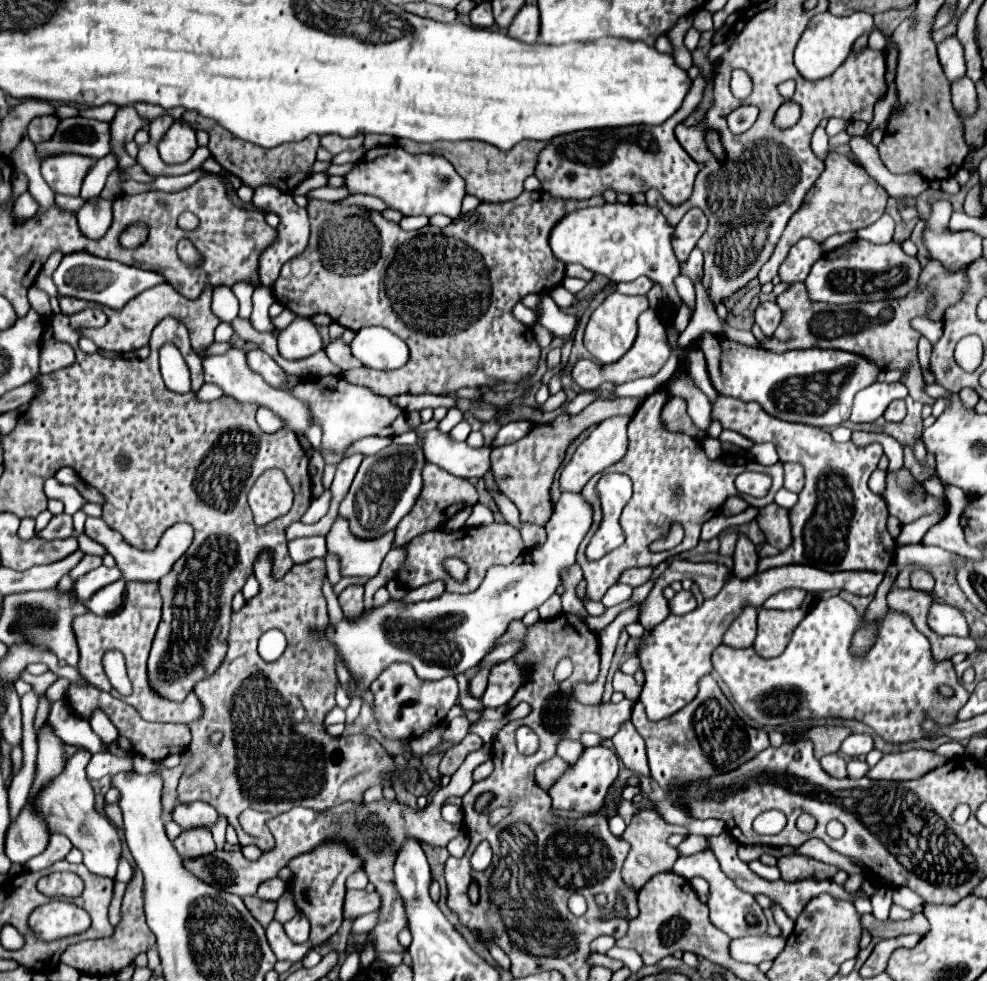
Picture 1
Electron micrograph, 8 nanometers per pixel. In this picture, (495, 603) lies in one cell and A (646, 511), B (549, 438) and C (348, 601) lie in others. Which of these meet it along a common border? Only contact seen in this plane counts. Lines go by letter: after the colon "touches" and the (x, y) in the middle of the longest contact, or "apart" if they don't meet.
A: touches (590, 525)
B: touches (550, 516)
C: touches (354, 616)

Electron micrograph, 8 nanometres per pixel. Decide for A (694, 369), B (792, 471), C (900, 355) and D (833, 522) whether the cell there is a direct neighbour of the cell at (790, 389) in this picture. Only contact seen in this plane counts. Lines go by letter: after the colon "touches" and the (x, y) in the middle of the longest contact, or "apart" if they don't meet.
A: touches (706, 368)
B: apart
C: touches (828, 348)
D: touches (773, 415)

